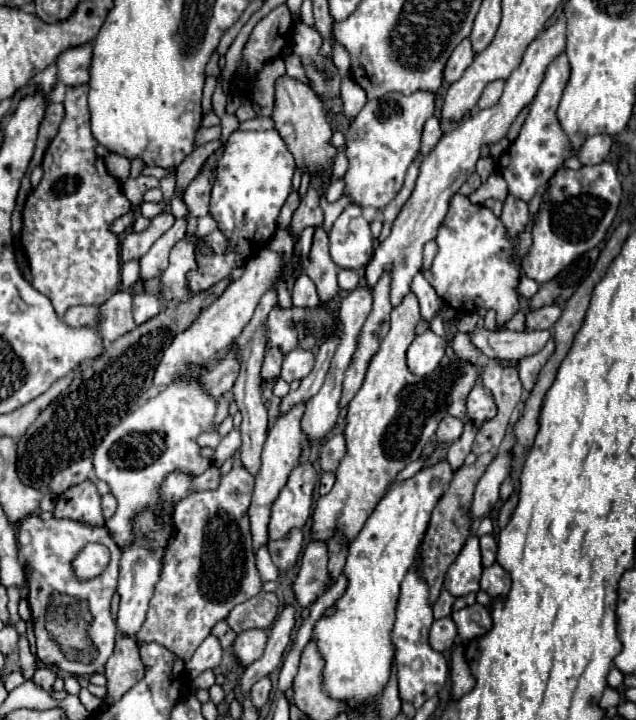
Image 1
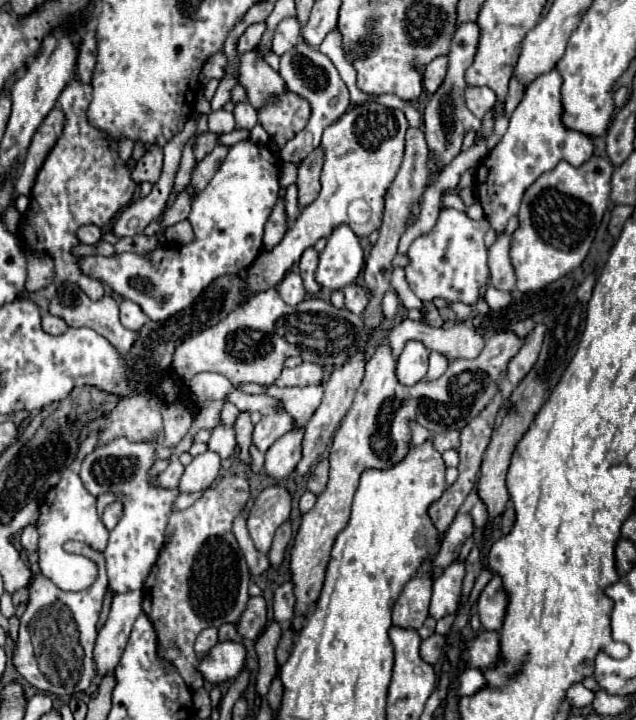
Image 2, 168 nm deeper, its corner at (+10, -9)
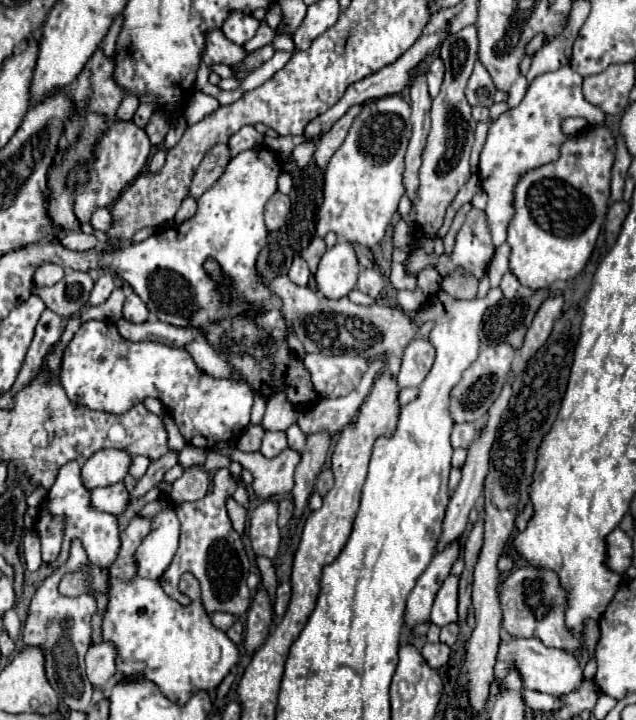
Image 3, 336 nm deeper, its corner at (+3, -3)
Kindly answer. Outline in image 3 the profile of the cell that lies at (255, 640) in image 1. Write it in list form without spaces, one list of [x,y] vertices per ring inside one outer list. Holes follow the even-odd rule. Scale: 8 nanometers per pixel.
[[[185,573],[179,582],[179,589],[187,595],[191,603],[181,606],[175,598],[167,596],[157,580],[133,576],[131,580],[121,580],[109,574],[109,604],[101,616],[101,638],[117,650],[117,678],[119,682],[149,680],[157,684],[161,694],[175,704],[185,704],[199,690],[215,690],[229,670],[239,662],[237,646],[227,638],[227,634],[211,624],[209,614],[201,604],[200,585],[191,573]]]

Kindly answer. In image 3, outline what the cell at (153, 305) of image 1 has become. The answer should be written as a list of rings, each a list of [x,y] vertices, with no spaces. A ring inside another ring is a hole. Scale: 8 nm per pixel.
[[[131,292],[123,304],[123,318],[129,322],[135,322],[135,324],[149,320],[149,310],[135,292]]]

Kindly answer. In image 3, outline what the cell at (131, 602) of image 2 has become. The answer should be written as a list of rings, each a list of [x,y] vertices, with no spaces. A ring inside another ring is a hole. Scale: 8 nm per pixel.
[[[101,642],[101,644],[89,646],[85,654],[85,674],[93,686],[99,688],[115,676],[117,672],[115,658],[117,658],[117,652],[111,644]]]

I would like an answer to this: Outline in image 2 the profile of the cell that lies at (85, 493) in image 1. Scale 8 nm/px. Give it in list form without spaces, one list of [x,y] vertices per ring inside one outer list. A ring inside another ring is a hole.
[[[64,470],[60,482],[54,488],[50,488],[40,506],[40,518],[36,522],[36,528],[40,532],[40,572],[46,574],[46,578],[50,578],[60,590],[66,592],[82,592],[90,588],[98,576],[98,566],[86,556],[64,552],[62,544],[70,538],[86,538],[82,542],[102,552],[108,542],[108,530],[96,512],[96,498],[82,486],[82,480],[76,472]]]

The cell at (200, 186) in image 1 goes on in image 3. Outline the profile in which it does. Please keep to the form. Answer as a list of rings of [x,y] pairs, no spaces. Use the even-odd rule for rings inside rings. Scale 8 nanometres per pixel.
[[[243,126],[229,140],[229,148],[233,154],[239,154],[239,152],[251,150],[251,148],[259,148],[261,144],[263,144],[263,134],[259,134],[253,126]]]

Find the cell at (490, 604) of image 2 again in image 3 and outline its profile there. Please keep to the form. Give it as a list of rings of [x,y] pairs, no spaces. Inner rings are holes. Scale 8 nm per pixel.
[[[523,566],[511,572],[509,578],[501,584],[501,608],[503,608],[503,628],[511,636],[519,638],[539,638],[545,646],[561,648],[567,652],[577,652],[577,648],[587,648],[589,656],[593,656],[599,640],[599,624],[595,620],[585,622],[585,630],[575,636],[565,626],[565,610],[567,610],[567,590],[561,586],[559,576],[553,570]]]

